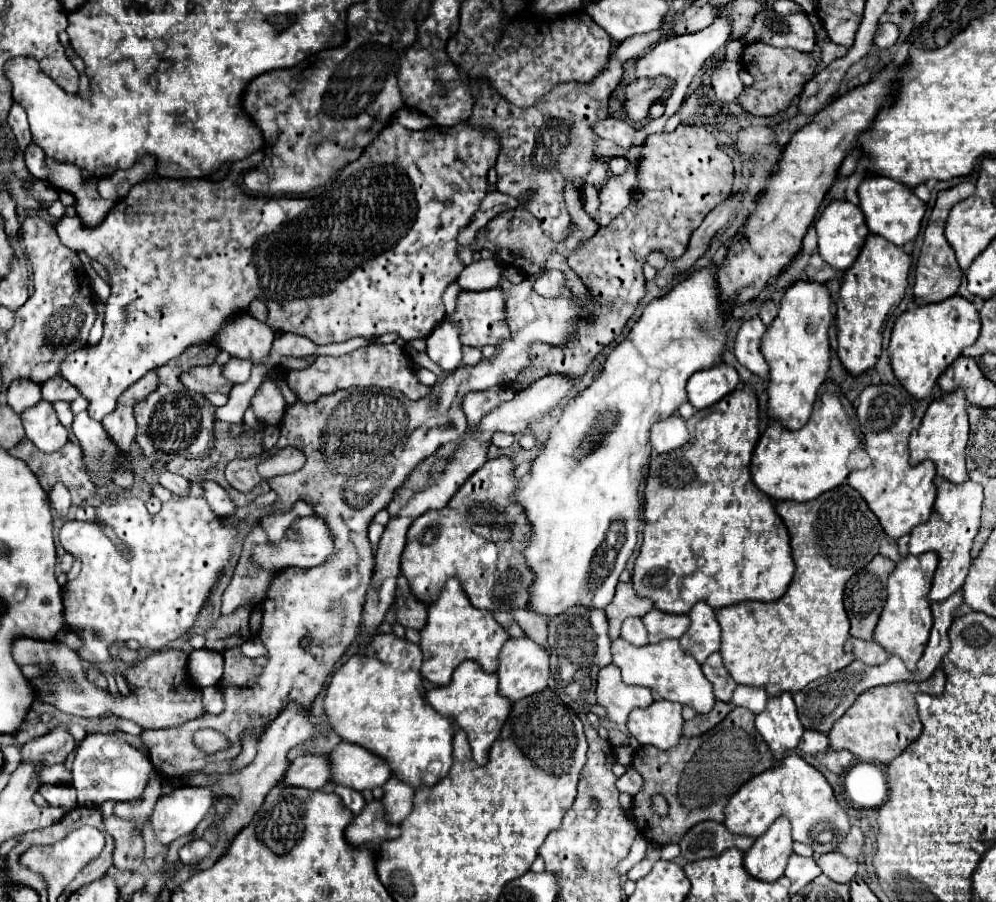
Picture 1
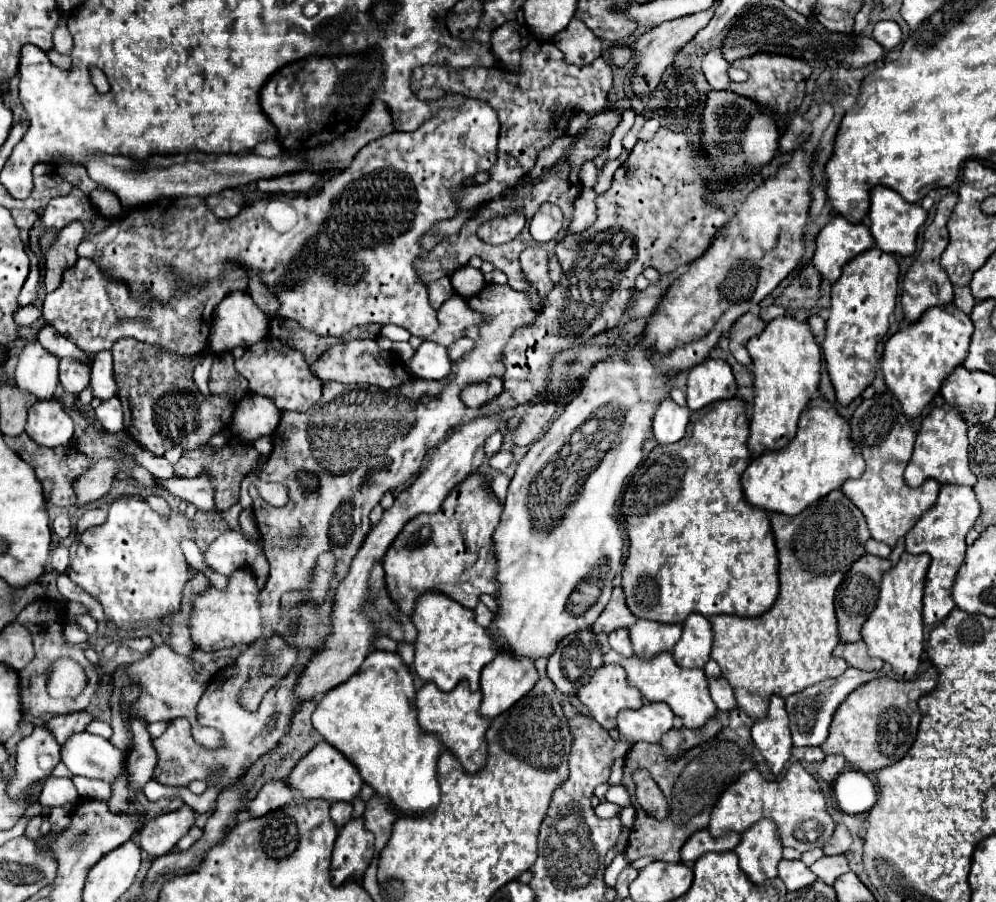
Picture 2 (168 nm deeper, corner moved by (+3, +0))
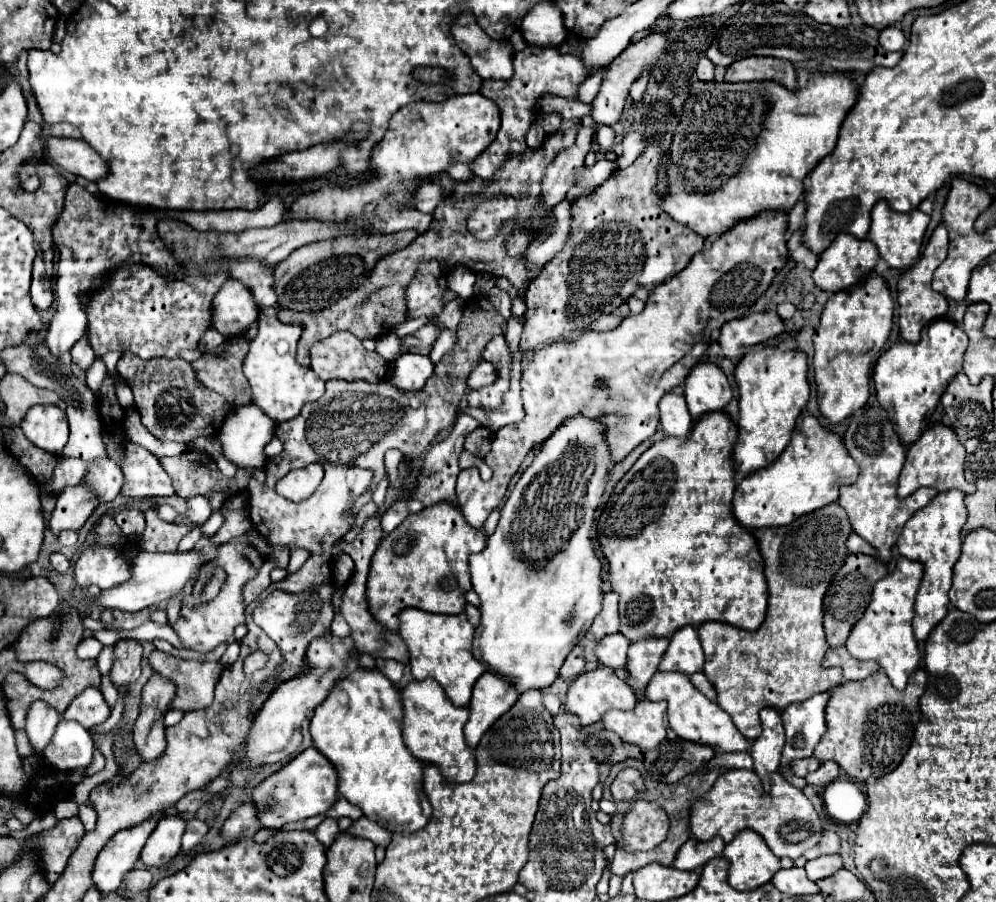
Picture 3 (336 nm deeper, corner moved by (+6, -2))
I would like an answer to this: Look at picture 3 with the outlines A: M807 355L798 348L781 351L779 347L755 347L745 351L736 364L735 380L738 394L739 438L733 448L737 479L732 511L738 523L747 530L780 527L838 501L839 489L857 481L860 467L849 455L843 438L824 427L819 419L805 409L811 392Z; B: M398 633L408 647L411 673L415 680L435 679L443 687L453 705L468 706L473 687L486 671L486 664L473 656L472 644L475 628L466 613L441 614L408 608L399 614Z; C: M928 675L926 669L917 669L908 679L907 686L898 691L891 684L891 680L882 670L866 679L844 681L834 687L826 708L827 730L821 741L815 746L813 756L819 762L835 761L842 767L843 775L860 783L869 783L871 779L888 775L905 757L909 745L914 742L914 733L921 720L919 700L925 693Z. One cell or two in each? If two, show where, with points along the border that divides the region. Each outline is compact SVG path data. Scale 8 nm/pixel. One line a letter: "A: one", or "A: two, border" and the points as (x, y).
A: two, border (805, 409), (797, 416), (790, 440), (778, 456), (765, 467), (739, 477)
B: one
C: one

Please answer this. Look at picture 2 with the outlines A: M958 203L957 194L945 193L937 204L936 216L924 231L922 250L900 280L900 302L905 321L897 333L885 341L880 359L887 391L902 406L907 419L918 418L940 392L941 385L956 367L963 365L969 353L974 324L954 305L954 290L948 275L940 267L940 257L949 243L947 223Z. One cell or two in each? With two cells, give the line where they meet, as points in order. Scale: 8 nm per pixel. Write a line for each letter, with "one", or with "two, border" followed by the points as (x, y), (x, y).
A: two, border (952, 302), (931, 307), (917, 321), (904, 323)

